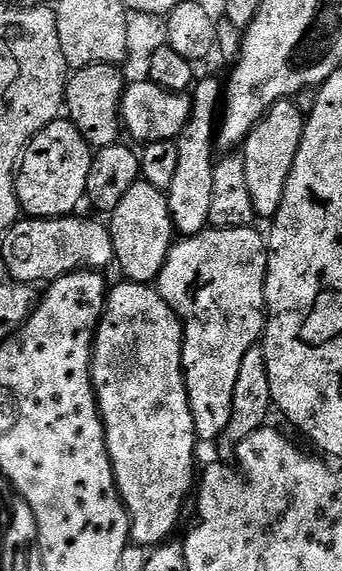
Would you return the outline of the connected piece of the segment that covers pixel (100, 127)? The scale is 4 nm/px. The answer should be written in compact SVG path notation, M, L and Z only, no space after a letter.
M90 64L76 69L68 77L64 96L66 115L77 126L77 130L81 131L87 144L95 150L120 143L121 133L124 131L121 113L125 79L119 71L113 64Z

